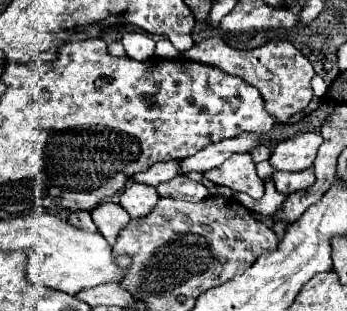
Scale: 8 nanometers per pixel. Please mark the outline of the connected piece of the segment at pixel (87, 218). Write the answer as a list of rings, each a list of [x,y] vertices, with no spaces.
[[[73,211],[67,219],[71,225],[75,225],[77,229],[83,229],[83,231],[91,231],[91,233],[97,233],[97,227],[91,219],[91,215],[87,211]]]

